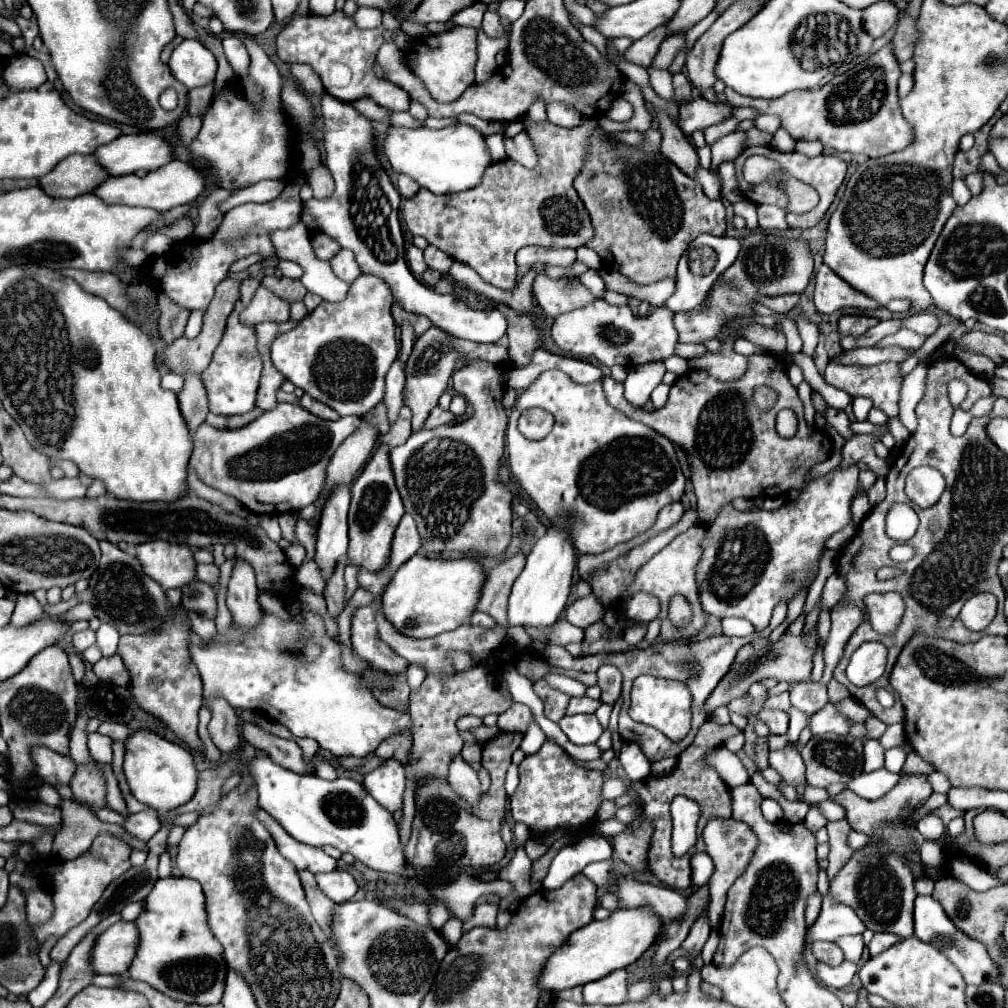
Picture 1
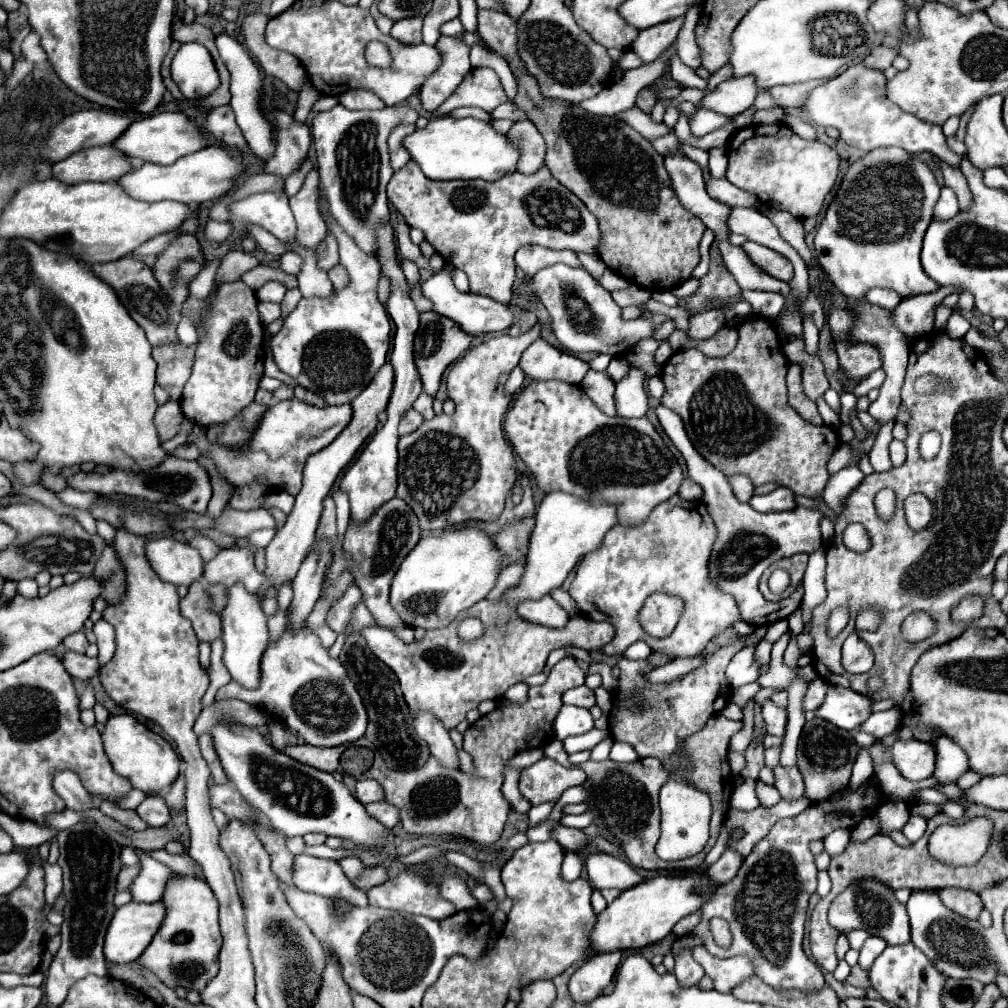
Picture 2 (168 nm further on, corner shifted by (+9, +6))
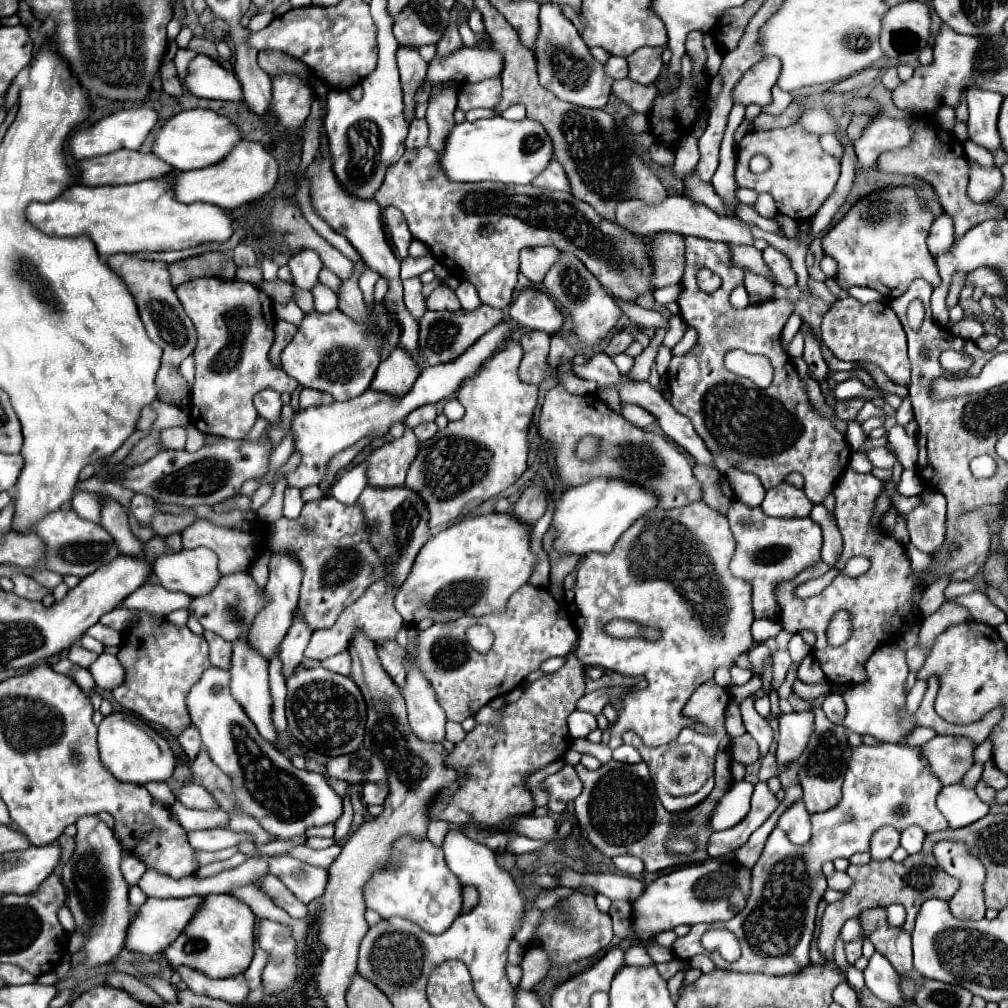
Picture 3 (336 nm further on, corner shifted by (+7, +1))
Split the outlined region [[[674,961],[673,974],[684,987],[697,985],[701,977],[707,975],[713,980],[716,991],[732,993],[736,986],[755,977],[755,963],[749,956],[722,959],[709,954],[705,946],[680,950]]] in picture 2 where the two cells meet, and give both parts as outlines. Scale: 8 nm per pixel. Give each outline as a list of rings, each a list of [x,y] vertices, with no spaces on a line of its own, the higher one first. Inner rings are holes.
[[[705,946],[692,949],[693,957],[700,964],[718,992],[732,993],[736,986],[755,977],[755,963],[749,956],[739,955],[731,958],[718,958],[709,954]]]
[[[691,948],[680,950],[680,952],[674,956],[674,961],[675,968],[673,974],[676,975],[676,979],[678,979],[681,986],[697,985],[701,977],[705,975],[703,968],[693,957]]]

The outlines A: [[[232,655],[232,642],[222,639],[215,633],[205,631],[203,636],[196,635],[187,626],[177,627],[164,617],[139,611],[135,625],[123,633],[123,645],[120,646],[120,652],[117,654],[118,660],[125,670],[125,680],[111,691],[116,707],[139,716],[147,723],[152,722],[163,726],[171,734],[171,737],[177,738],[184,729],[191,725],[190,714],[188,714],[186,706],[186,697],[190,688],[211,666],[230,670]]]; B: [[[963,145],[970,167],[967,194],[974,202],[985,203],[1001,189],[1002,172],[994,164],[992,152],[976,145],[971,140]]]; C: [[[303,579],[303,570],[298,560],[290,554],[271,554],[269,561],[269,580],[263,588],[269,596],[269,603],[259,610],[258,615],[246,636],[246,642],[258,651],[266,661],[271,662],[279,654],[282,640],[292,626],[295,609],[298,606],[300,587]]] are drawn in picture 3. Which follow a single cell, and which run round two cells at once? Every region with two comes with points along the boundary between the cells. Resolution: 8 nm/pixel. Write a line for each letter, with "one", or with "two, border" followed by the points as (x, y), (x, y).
A: two, border (203, 635), (208, 645), (208, 659), (211, 665)
B: two, border (969, 160), (975, 160), (985, 168), (995, 166)
C: one

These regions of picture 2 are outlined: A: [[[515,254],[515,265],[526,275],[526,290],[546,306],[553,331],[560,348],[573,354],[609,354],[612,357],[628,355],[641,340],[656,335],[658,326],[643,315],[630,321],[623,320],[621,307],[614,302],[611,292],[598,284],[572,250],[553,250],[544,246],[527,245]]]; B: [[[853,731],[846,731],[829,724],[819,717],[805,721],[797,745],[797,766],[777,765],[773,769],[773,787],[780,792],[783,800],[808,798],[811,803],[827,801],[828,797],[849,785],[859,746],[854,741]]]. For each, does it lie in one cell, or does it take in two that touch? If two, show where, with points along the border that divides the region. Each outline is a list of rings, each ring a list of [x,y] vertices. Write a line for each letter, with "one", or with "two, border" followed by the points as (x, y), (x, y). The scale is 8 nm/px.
A: two, border (581, 267), (572, 267), (558, 262), (542, 267), (533, 276), (527, 278)
B: two, border (797, 766), (804, 784), (804, 796)

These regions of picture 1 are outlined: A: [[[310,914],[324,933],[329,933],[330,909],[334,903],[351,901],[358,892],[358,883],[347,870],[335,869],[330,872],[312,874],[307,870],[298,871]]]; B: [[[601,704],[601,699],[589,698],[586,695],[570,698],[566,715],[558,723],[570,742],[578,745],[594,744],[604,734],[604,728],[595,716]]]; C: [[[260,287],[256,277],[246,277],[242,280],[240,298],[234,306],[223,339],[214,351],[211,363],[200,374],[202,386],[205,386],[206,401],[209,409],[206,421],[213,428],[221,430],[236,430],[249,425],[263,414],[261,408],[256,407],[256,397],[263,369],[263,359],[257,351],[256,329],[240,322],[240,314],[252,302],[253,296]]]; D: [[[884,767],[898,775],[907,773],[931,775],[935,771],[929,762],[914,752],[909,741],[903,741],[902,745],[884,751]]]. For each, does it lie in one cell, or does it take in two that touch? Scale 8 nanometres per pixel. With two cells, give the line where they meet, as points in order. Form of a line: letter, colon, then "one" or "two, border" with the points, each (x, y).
A: two, border (314, 875), (317, 888), (334, 902)
B: two, border (594, 713), (580, 713), (566, 715)
C: two, border (256, 407), (244, 413), (234, 415), (210, 413)
D: two, border (913, 751), (905, 757), (900, 774)

